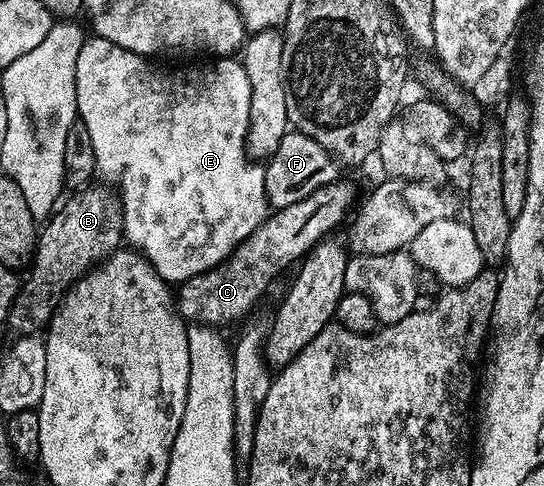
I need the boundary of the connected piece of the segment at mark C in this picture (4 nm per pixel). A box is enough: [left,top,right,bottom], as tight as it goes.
[174,177,355,328]

